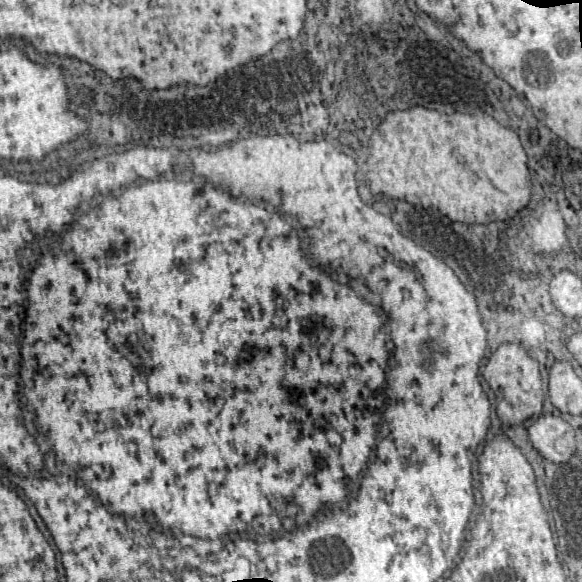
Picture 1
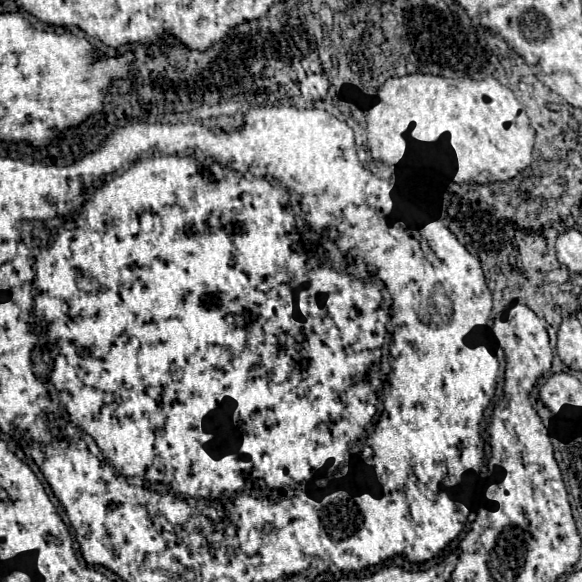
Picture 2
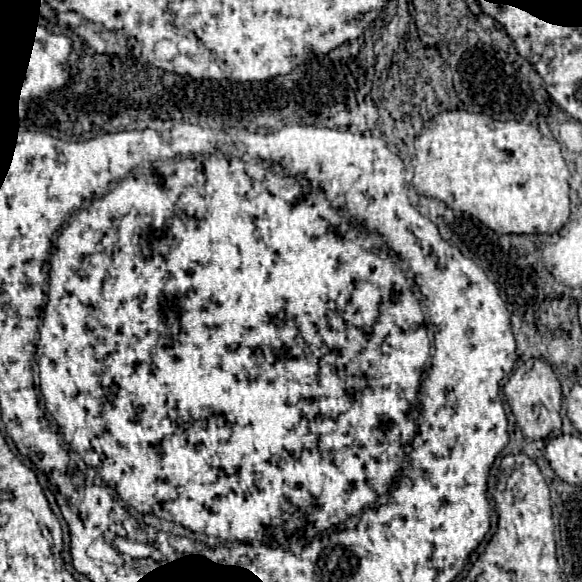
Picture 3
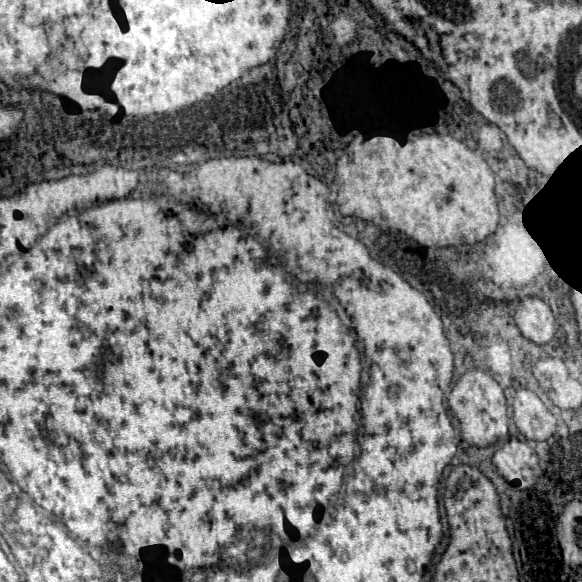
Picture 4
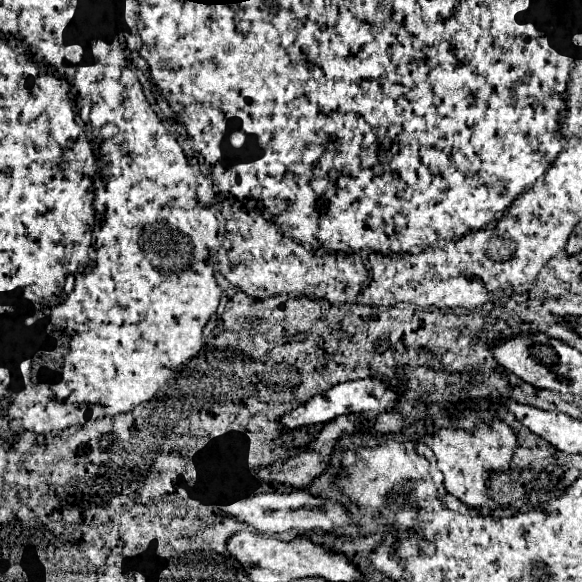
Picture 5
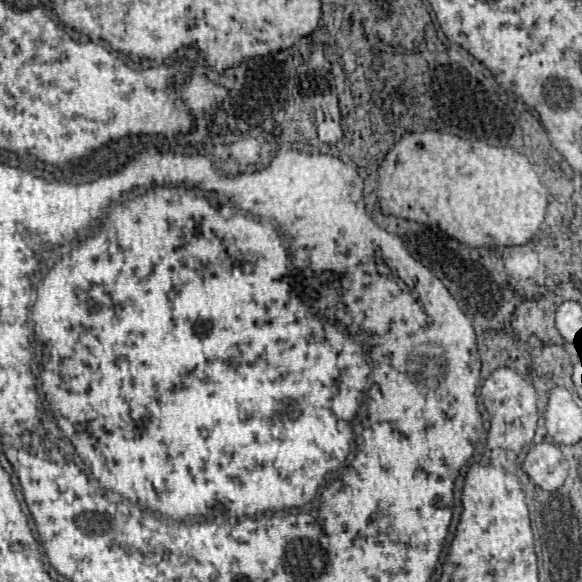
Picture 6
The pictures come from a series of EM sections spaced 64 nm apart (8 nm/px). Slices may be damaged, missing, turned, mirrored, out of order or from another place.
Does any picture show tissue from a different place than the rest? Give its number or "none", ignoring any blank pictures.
5

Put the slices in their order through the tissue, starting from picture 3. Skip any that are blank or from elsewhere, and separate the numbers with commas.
3, 4, 1, 2, 6

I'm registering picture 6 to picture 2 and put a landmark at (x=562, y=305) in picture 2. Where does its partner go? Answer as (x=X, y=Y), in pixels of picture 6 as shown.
(x=552, y=376)

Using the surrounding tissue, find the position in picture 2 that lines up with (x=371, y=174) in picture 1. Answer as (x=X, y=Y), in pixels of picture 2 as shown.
(x=372, y=139)

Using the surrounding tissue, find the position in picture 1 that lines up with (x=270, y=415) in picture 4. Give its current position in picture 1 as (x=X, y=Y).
(x=304, y=392)

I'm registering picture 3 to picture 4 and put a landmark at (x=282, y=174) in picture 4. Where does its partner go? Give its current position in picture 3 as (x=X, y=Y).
(x=360, y=149)

